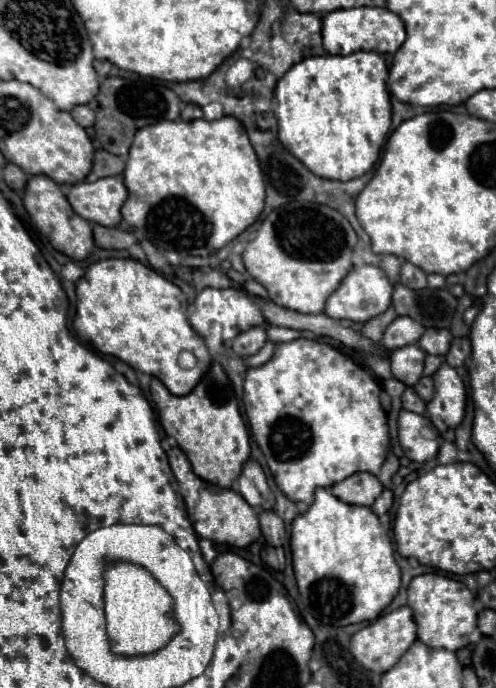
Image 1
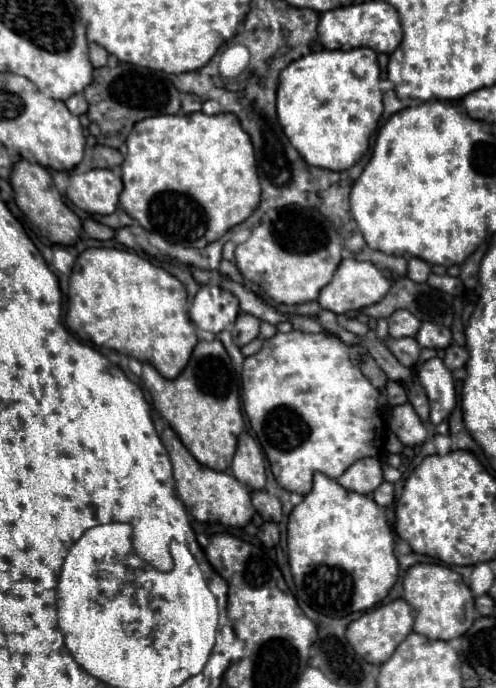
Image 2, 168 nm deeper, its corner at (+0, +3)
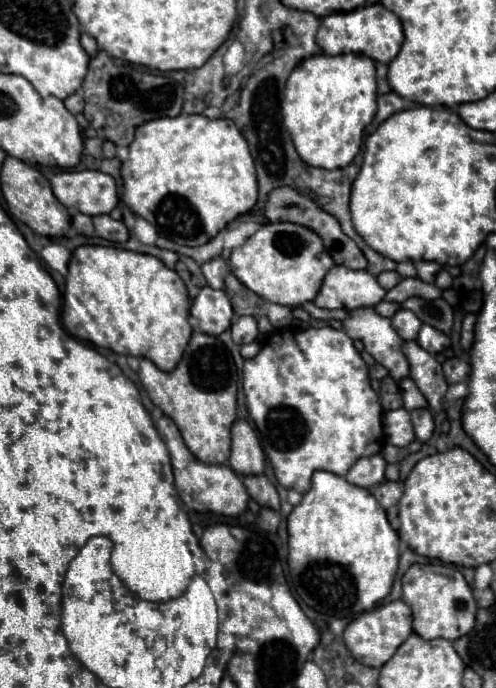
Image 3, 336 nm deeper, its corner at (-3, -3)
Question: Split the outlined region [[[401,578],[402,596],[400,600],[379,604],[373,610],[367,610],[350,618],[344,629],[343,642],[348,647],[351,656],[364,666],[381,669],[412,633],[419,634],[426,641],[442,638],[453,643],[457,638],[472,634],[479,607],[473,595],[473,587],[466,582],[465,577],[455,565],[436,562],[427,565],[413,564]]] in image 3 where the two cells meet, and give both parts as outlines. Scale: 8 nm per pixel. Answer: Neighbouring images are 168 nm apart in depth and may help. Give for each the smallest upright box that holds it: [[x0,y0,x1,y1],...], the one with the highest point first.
[[401,562,479,643],[343,599,413,669]]

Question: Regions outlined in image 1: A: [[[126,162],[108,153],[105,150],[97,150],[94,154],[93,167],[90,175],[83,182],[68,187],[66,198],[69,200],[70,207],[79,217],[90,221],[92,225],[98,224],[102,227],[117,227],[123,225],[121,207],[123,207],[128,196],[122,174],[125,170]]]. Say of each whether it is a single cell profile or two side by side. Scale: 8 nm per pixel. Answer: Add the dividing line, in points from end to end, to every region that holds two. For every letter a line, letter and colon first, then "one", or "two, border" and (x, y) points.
A: two, border (121, 176), (103, 176), (92, 181), (86, 180)

